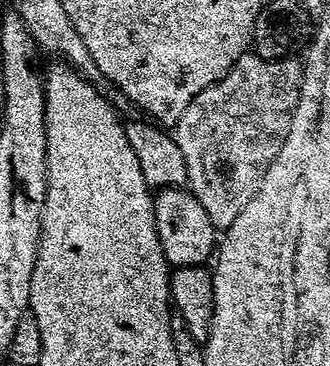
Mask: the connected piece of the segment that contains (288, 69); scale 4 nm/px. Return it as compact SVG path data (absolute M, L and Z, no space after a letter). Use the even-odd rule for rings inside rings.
M246 53L235 61L227 77L203 89L203 93L183 109L183 117L179 117L175 128L175 138L179 153L183 153L187 161L187 187L199 205L207 209L207 217L211 217L214 228L229 227L231 221L243 213L243 205L247 205L259 189L271 161L279 157L279 149L283 149L283 141L287 141L291 129L295 105L299 105L302 70L302 60L297 57L264 59L256 53Z

